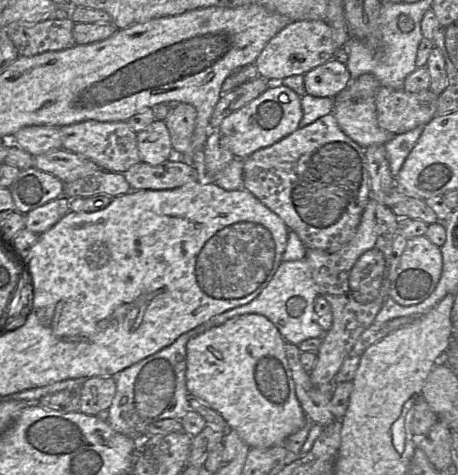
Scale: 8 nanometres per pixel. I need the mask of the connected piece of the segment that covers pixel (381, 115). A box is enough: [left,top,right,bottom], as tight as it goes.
[375,86,438,134]

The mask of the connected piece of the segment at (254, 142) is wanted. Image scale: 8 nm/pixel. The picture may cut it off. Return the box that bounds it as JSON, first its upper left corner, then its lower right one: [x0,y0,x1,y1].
[218,83,302,160]

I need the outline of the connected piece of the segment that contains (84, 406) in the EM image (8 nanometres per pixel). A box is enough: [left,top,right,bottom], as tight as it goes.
[80,377,116,416]

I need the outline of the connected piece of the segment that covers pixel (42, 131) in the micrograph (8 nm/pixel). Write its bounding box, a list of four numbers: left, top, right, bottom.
[9,126,62,156]

